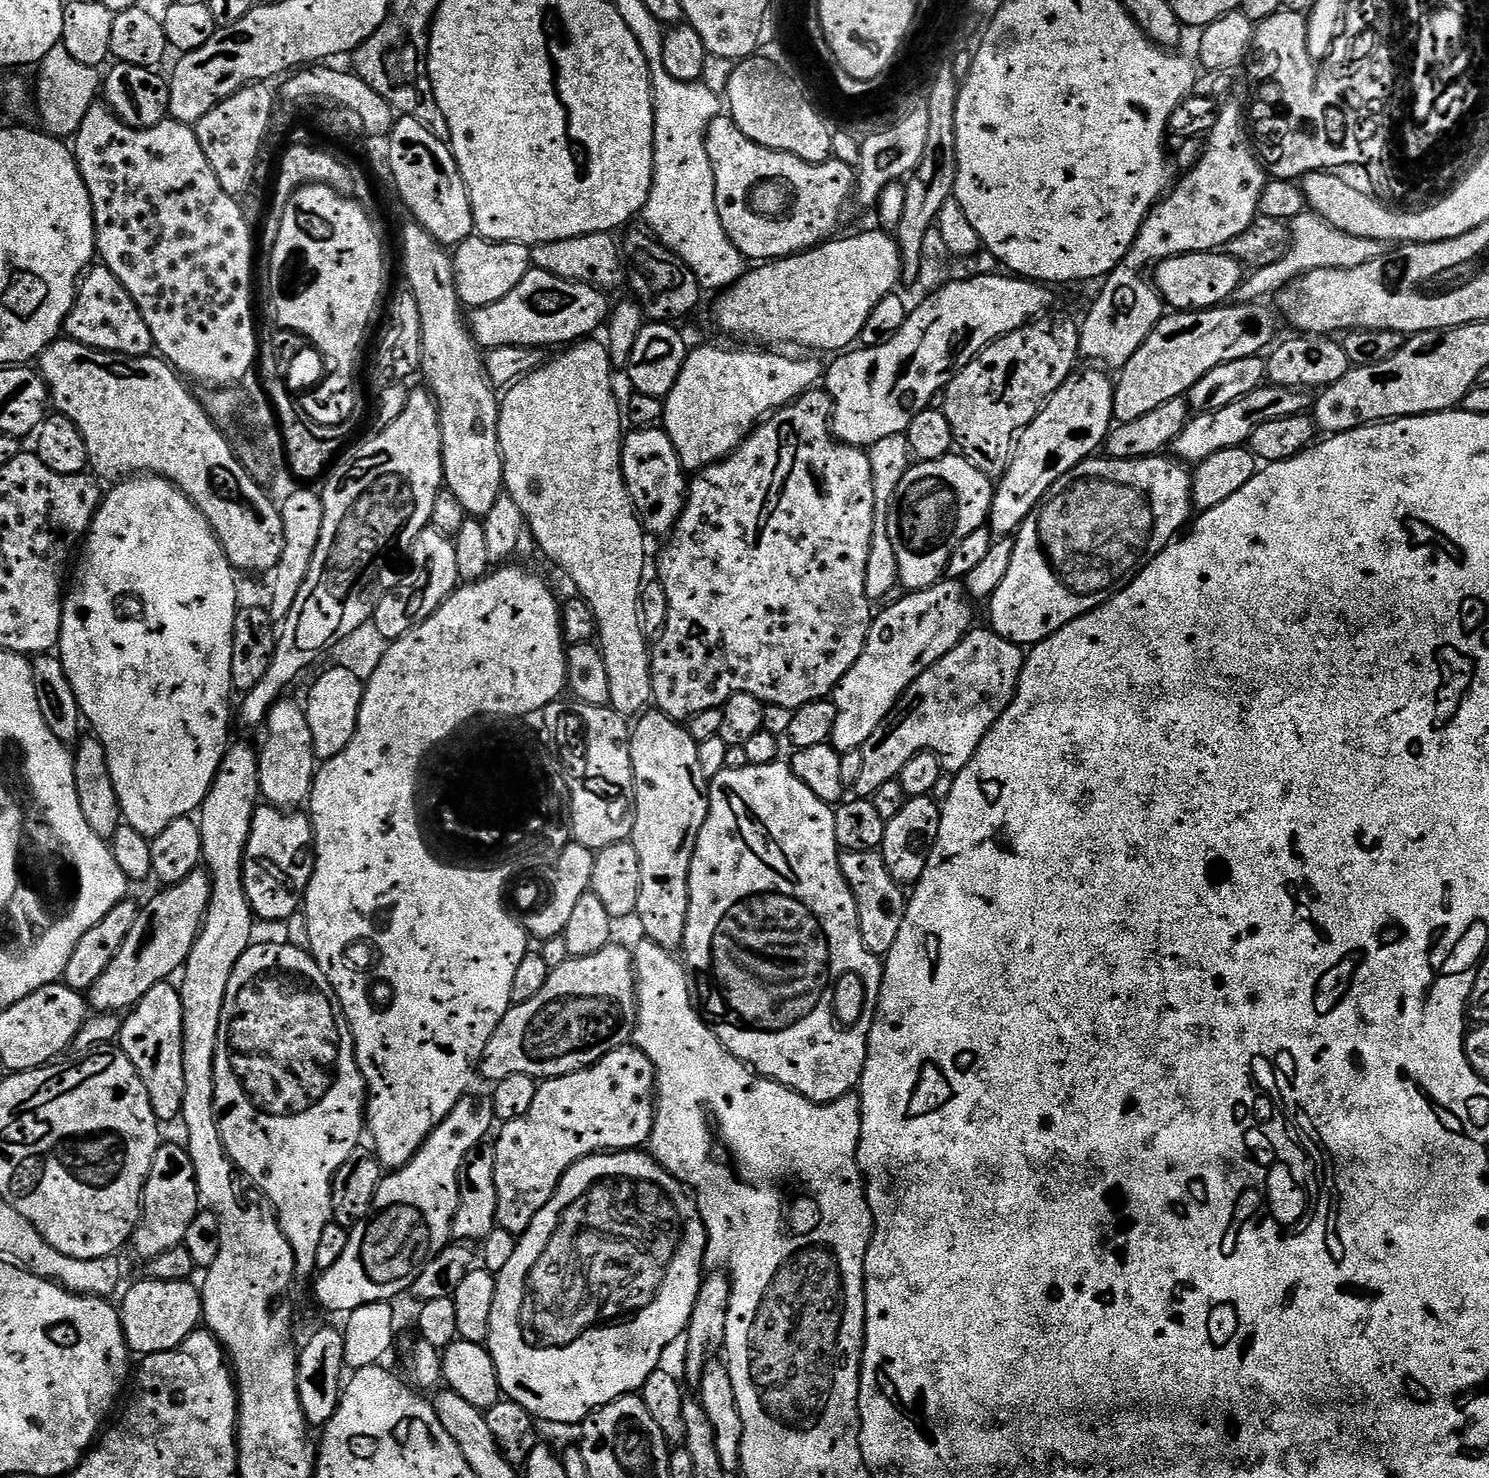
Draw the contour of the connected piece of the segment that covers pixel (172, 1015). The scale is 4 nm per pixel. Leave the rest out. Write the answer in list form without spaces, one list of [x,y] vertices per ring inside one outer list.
[[[175,983],[156,984],[154,990],[150,990],[150,994],[146,994],[137,1002],[136,1007],[123,1017],[118,1046],[128,1055],[130,1062],[134,1062],[148,1091],[157,1121],[177,1119],[182,1110],[182,1098],[186,1094],[186,1077],[182,1071],[182,1002]]]

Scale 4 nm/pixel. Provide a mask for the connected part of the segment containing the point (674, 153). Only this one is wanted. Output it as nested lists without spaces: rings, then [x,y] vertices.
[[[656,74],[652,78],[652,101],[656,111],[654,170],[642,220],[652,227],[651,235],[696,275],[705,293],[719,293],[736,284],[746,271],[745,256],[730,242],[722,230],[722,218],[718,218],[714,166],[710,166],[704,141],[704,131],[715,116],[721,115],[721,97],[701,82],[691,84]]]

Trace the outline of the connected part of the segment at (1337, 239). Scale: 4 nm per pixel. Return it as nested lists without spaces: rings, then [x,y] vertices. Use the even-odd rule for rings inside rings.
[[[1311,210],[1300,212],[1290,221],[1292,242],[1288,245],[1286,254],[1278,258],[1271,266],[1262,266],[1255,269],[1247,278],[1240,281],[1234,300],[1238,304],[1251,304],[1265,299],[1267,292],[1275,293],[1285,284],[1304,275],[1322,268],[1353,268],[1370,262],[1381,255],[1382,244],[1370,238],[1354,238],[1354,234],[1346,234],[1334,226],[1330,226],[1323,218]]]

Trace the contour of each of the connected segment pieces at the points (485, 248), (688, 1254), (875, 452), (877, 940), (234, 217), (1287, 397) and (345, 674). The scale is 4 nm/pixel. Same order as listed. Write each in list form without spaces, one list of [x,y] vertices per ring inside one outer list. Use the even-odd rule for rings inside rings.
[[[473,236],[457,245],[452,254],[455,270],[455,290],[463,307],[485,308],[510,294],[518,282],[533,267],[531,247],[527,244],[502,244]]]
[[[644,1150],[623,1152],[598,1152],[595,1156],[582,1158],[566,1170],[558,1182],[550,1202],[534,1214],[534,1222],[516,1241],[516,1249],[501,1272],[496,1276],[494,1290],[494,1310],[490,1310],[490,1334],[487,1350],[492,1355],[498,1370],[500,1391],[507,1399],[518,1402],[537,1421],[549,1420],[552,1424],[576,1424],[588,1419],[595,1409],[623,1396],[639,1393],[646,1378],[656,1368],[661,1367],[664,1351],[683,1337],[688,1331],[690,1314],[698,1298],[704,1260],[708,1250],[708,1231],[704,1229],[702,1218],[696,1209],[696,1201],[689,1191],[670,1175],[659,1162]]]
[[[907,435],[882,438],[882,442],[871,445],[868,452],[870,466],[874,474],[874,530],[872,531],[872,545],[870,546],[870,558],[866,562],[866,594],[869,600],[879,602],[883,596],[892,592],[892,587],[901,579],[902,562],[896,557],[896,545],[894,543],[894,528],[888,525],[888,515],[893,515],[894,501],[900,491],[902,478],[910,467],[910,449]]]
[[[879,850],[841,851],[840,869],[854,894],[862,942],[878,958],[887,956],[890,946],[894,946],[898,938],[898,930],[902,930],[902,918],[908,909],[905,889],[890,878],[890,870],[886,870],[886,862]]]
[[[95,102],[82,119],[81,128],[74,135],[74,155],[76,165],[80,168],[82,182],[86,182],[86,190],[90,194],[92,213],[96,223],[96,250],[103,267],[108,268],[126,286],[128,293],[134,298],[146,326],[150,326],[152,343],[155,351],[167,360],[181,377],[203,380],[212,386],[230,386],[234,380],[240,380],[248,371],[253,371],[258,360],[256,348],[256,324],[252,321],[252,228],[240,209],[241,201],[222,190],[222,182],[218,182],[218,174],[206,162],[206,154],[202,154],[202,146],[198,143],[195,127],[180,124],[174,119],[162,121],[153,128],[132,128],[113,114],[111,108],[103,102]]]
[[[1268,382],[1263,386],[1255,388],[1250,394],[1246,394],[1241,400],[1230,402],[1230,406],[1222,406],[1222,410],[1213,412],[1202,412],[1193,415],[1188,425],[1182,430],[1176,441],[1170,448],[1175,459],[1188,466],[1202,463],[1210,454],[1218,454],[1218,450],[1227,448],[1239,448],[1247,445],[1252,439],[1254,430],[1262,426],[1262,422],[1270,422],[1274,418],[1286,418],[1287,416],[1298,416],[1309,407],[1310,396],[1304,390],[1295,388],[1279,388],[1277,384]]]
[[[328,666],[328,669],[313,682],[312,689],[308,692],[308,704],[303,705],[303,710],[310,722],[314,750],[321,761],[342,754],[342,750],[350,746],[350,738],[354,738],[354,730],[358,726],[364,685],[365,681],[358,673],[335,666]]]

